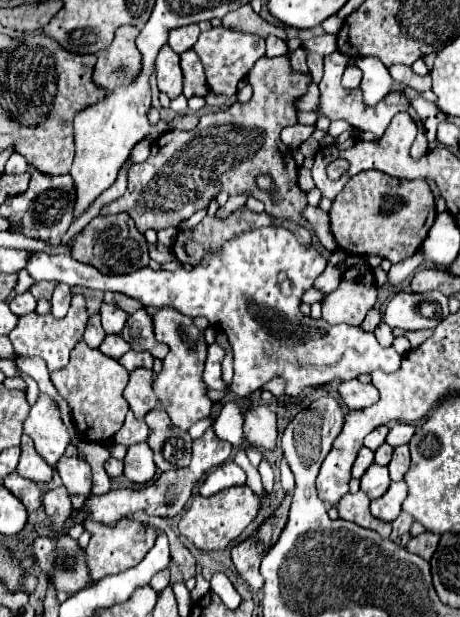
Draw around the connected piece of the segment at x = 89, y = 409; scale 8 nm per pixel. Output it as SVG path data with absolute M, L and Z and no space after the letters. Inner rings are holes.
M81 340L71 350L69 364L63 370L51 372L51 382L69 402L75 426L79 430L77 434L83 442L107 442L121 428L125 414L129 412L129 404L123 398L123 390L129 382L129 372L121 366L119 360L103 354L97 348L89 348Z

